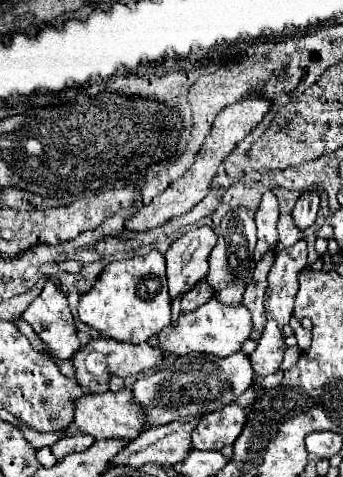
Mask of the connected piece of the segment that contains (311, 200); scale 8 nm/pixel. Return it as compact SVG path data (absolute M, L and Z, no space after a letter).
M307 191L299 197L299 201L291 213L299 231L307 231L315 223L317 209L319 209L319 191Z

